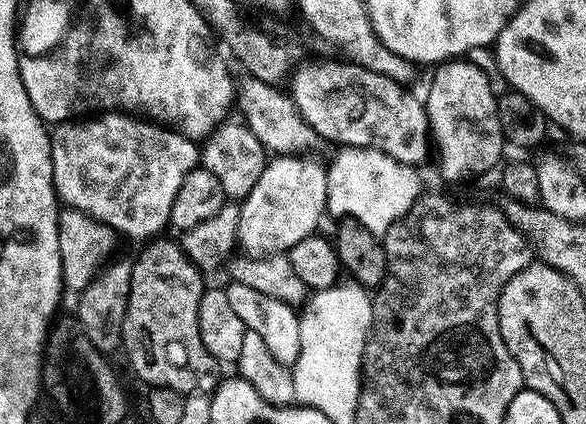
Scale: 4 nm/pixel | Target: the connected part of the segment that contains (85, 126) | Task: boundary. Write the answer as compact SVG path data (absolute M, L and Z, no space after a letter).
M99 113L78 121L56 123L50 137L53 181L60 200L66 206L109 225L120 236L128 235L142 241L154 240L166 232L163 230L168 230L177 189L181 189L181 181L185 181L185 177L189 177L189 173L201 163L196 140L130 113Z

